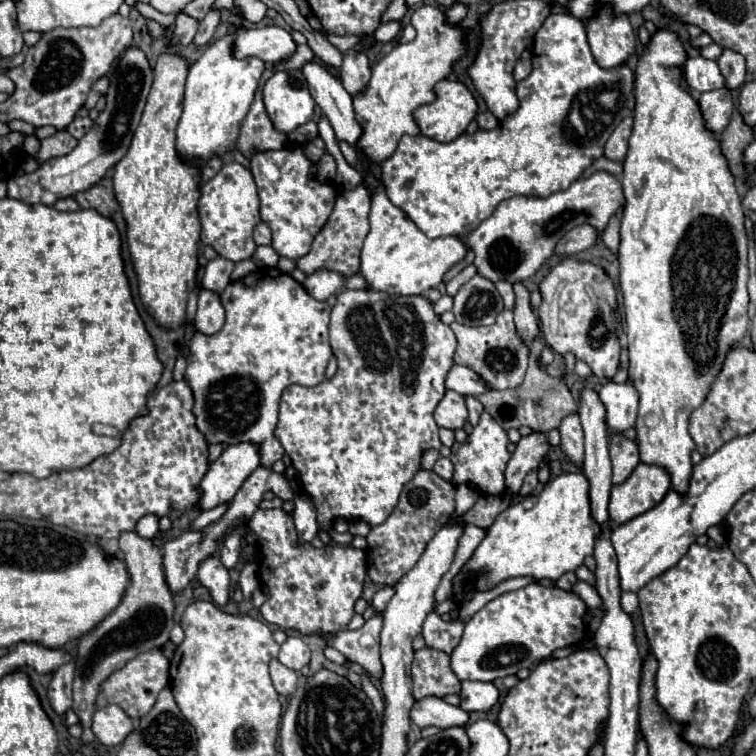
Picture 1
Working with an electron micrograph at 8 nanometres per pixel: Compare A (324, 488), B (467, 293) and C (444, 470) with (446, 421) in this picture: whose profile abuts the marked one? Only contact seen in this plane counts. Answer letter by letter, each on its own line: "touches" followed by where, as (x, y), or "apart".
A: touches (435, 408)
B: apart
C: apart

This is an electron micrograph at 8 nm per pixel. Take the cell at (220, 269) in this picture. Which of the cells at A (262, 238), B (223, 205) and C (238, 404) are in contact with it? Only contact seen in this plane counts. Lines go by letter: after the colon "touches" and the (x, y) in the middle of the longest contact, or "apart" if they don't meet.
A: apart
B: touches (227, 258)
C: touches (225, 286)

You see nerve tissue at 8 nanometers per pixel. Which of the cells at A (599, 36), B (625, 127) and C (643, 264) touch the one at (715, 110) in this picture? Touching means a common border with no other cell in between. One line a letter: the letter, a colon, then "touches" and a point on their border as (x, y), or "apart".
A: apart
B: apart
C: touches (702, 118)

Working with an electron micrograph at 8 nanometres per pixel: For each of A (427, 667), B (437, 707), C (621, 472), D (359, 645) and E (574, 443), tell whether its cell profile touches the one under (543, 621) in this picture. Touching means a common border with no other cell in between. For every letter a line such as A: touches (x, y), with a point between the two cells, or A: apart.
A: touches (452, 669)
B: apart
C: apart
D: apart
E: apart

